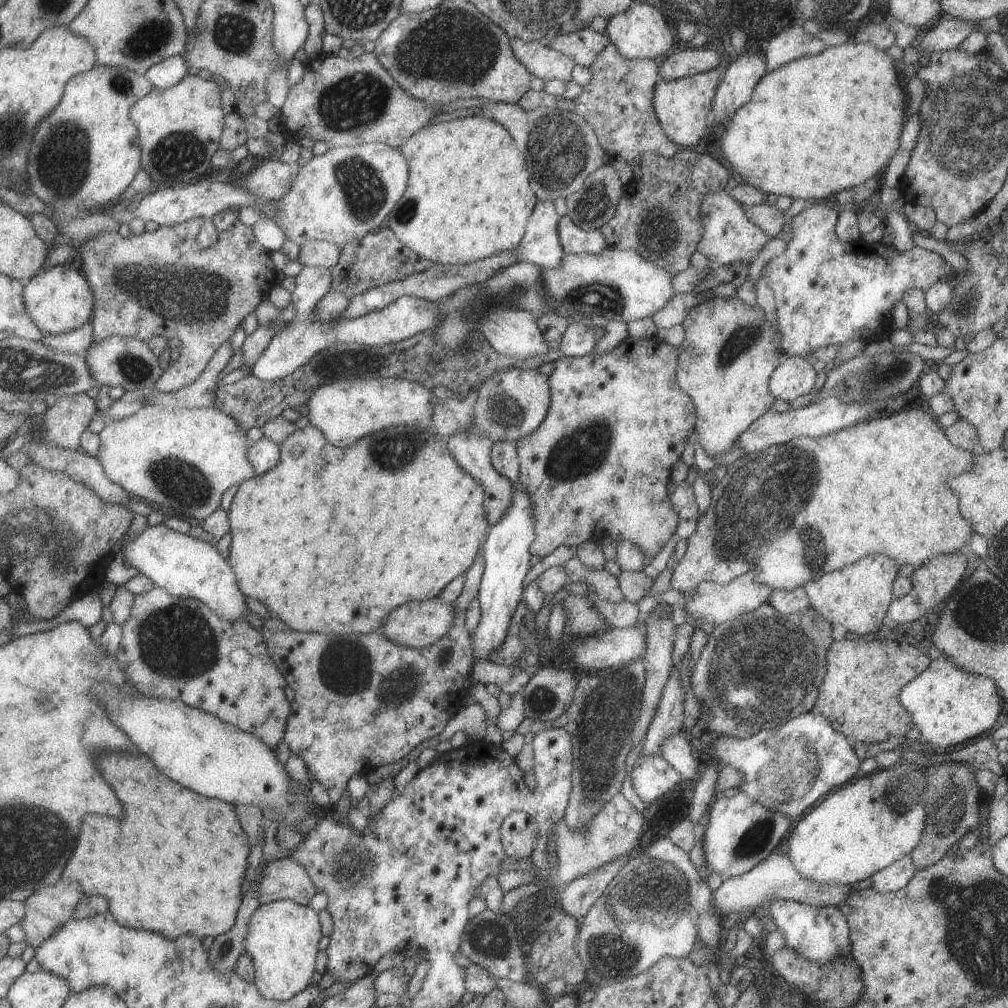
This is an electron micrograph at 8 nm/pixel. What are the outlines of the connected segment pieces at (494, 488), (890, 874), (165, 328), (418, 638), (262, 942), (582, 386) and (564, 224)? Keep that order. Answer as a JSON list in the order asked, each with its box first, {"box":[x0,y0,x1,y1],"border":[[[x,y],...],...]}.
[{"box":[446,423,512,524],"border":[[[473,423],[466,429],[453,431],[451,436],[446,439],[446,447],[455,459],[455,462],[467,473],[470,474],[482,486],[484,492],[483,506],[485,509],[488,524],[493,524],[502,517],[508,502],[511,500],[512,486],[510,480],[507,480],[502,474],[499,474],[490,463],[490,448],[492,440],[479,430],[479,427]]]},{"box":[869,856,916,893],"border":[[[910,856],[901,857],[885,868],[874,872],[870,876],[871,884],[869,888],[878,893],[896,891],[899,887],[907,884],[915,871],[916,868],[912,866]]]},{"box":[74,209,277,393],"border":[[[225,209],[213,214],[212,223],[218,232],[218,238],[212,245],[202,249],[194,240],[202,225],[201,217],[193,217],[186,221],[172,224],[171,226],[157,226],[153,231],[143,231],[142,233],[130,234],[128,237],[120,237],[117,231],[103,231],[95,236],[88,237],[85,242],[74,243],[76,256],[81,259],[80,270],[89,283],[92,295],[94,295],[94,309],[89,318],[92,328],[92,340],[97,342],[111,335],[128,336],[147,342],[152,336],[165,336],[165,338],[177,338],[180,341],[180,355],[178,359],[171,363],[163,374],[159,376],[153,388],[162,393],[176,391],[177,389],[187,386],[203,370],[206,362],[213,356],[219,345],[229,341],[233,332],[242,324],[242,320],[254,312],[255,307],[266,298],[270,288],[277,284],[276,271],[269,259],[271,252],[265,250],[253,237],[251,227],[245,226],[240,220],[237,213],[230,209]]]},{"box":[377,597,454,646],"border":[[[437,597],[424,601],[409,601],[391,610],[382,620],[377,632],[399,646],[429,646],[447,632],[453,615],[454,608],[452,605],[443,604]]]},{"box":[244,899,321,1001],"border":[[[289,899],[262,905],[251,913],[244,936],[244,952],[254,966],[254,985],[268,999],[286,1001],[303,990],[313,974],[317,942],[321,938],[317,911]]]},{"box":[516,340,696,558],"border":[[[627,340],[621,341],[610,352],[605,354],[596,354],[591,351],[579,358],[571,358],[561,356],[554,361],[554,369],[548,376],[550,386],[550,405],[545,418],[532,430],[525,438],[518,438],[516,444],[516,453],[519,461],[518,481],[522,487],[528,492],[532,515],[534,518],[535,538],[529,545],[531,555],[537,555],[543,558],[553,552],[557,546],[579,546],[582,542],[596,542],[603,536],[611,536],[617,543],[623,539],[633,542],[637,545],[639,552],[647,558],[653,558],[665,543],[677,533],[677,522],[679,517],[672,509],[669,497],[665,491],[665,484],[670,478],[670,469],[674,462],[677,462],[683,446],[691,439],[694,434],[694,426],[696,421],[695,409],[692,400],[676,385],[675,365],[677,358],[677,349],[668,344],[653,344],[651,340],[645,340],[645,348],[651,348],[651,354],[645,356],[643,360],[635,360],[635,352],[631,350],[631,346],[627,344]]]},{"box":[557,214,607,254],"border":[[[566,214],[559,217],[557,236],[565,254],[597,254],[603,247],[607,247],[599,230],[581,230]]]}]

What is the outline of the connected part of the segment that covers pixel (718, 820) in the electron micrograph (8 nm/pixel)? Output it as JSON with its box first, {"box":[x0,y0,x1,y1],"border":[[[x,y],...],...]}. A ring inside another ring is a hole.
{"box":[700,792,794,879],"border":[[[741,792],[732,798],[717,795],[708,810],[709,817],[700,839],[703,869],[716,872],[722,879],[742,875],[767,858],[794,824],[780,812],[766,809]]]}

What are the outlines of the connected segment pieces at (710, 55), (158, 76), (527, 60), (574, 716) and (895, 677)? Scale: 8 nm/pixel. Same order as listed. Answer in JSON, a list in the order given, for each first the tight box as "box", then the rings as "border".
[{"box":[658,47,719,81],"border":[[[701,47],[679,50],[665,57],[658,67],[661,79],[672,81],[694,74],[713,71],[719,64],[719,56],[712,48]]]},{"box":[145,55,188,89],"border":[[[171,55],[156,62],[145,72],[145,78],[155,89],[166,89],[177,84],[186,74],[188,66],[181,55]]]},{"box":[508,39,576,81],"border":[[[508,39],[515,58],[533,75],[542,81],[551,79],[571,80],[571,70],[576,62],[567,55],[541,44],[540,40],[523,42]]]},{"box":[514,660,644,830],"border":[[[640,660],[601,672],[588,672],[576,684],[572,703],[556,719],[540,721],[525,717],[514,730],[524,736],[527,732],[537,734],[549,727],[561,727],[570,734],[572,787],[562,818],[569,830],[584,827],[614,794],[619,793],[625,778],[624,757],[632,748],[631,732],[640,715],[644,678],[644,665]]]},{"box":[813,636,929,744],"border":[[[891,636],[884,639],[867,637],[866,641],[862,637],[832,640],[826,650],[827,672],[819,685],[813,711],[830,721],[831,728],[845,736],[850,744],[855,740],[863,744],[879,744],[891,736],[905,736],[913,724],[908,710],[900,703],[900,690],[929,663],[929,658],[917,648],[897,642]]]}]

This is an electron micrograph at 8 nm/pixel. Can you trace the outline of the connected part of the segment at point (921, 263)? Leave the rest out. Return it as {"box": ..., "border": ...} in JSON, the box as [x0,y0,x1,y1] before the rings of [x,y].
{"box":[762,200,956,357],"border":[[[820,200],[819,202],[813,202],[813,204],[809,205],[805,210],[798,212],[796,215],[793,215],[791,218],[791,232],[792,238],[786,243],[786,249],[780,254],[773,254],[771,260],[762,261],[762,264],[766,267],[766,283],[770,288],[773,297],[774,297],[774,306],[775,306],[775,314],[776,314],[776,323],[778,324],[778,332],[779,332],[779,348],[781,352],[788,355],[799,355],[803,357],[806,351],[814,351],[818,347],[829,346],[829,344],[842,344],[851,340],[853,336],[855,336],[856,330],[859,328],[870,328],[873,330],[877,330],[877,328],[886,328],[890,326],[889,332],[893,330],[891,327],[891,318],[889,314],[889,310],[891,308],[891,304],[897,301],[903,301],[902,292],[909,287],[918,288],[919,290],[924,290],[927,287],[930,287],[937,279],[954,279],[956,276],[954,271],[945,263],[943,257],[939,254],[929,251],[926,249],[922,249],[917,247],[917,245],[913,245],[911,249],[903,252],[899,252],[895,250],[893,246],[883,245],[879,242],[877,243],[865,243],[863,240],[854,239],[850,243],[842,242],[837,239],[835,235],[835,220],[837,220],[839,208],[836,205],[831,205],[826,200]]]}

